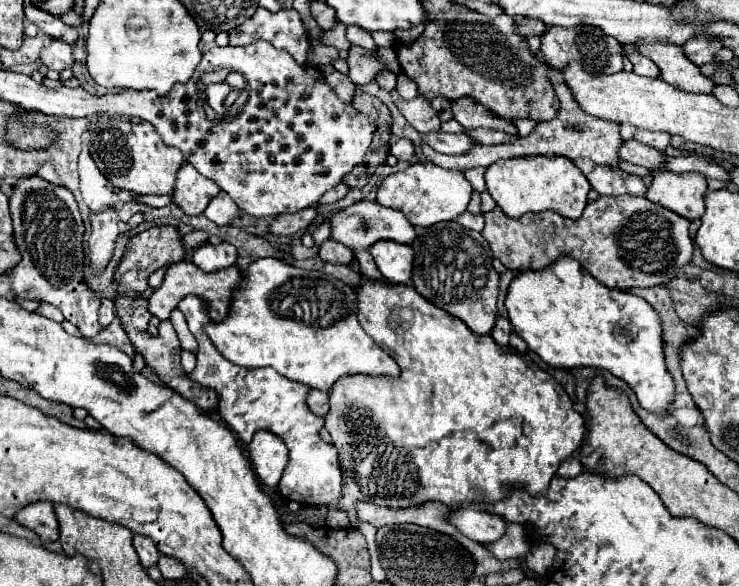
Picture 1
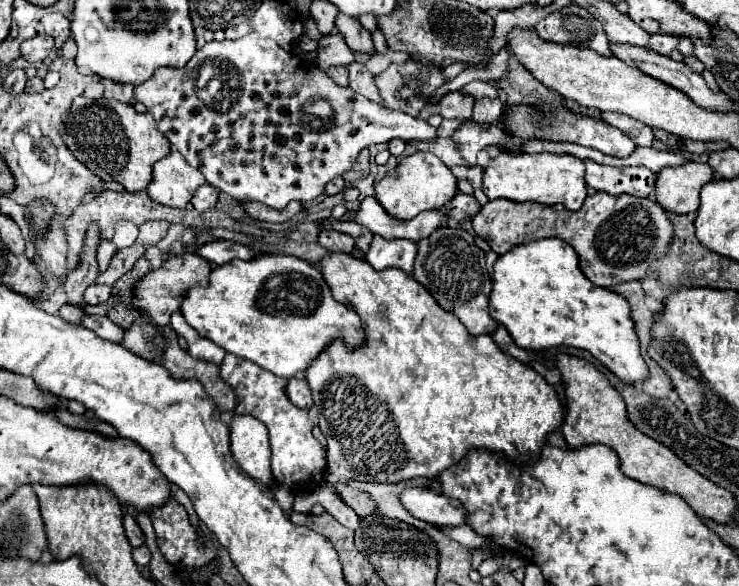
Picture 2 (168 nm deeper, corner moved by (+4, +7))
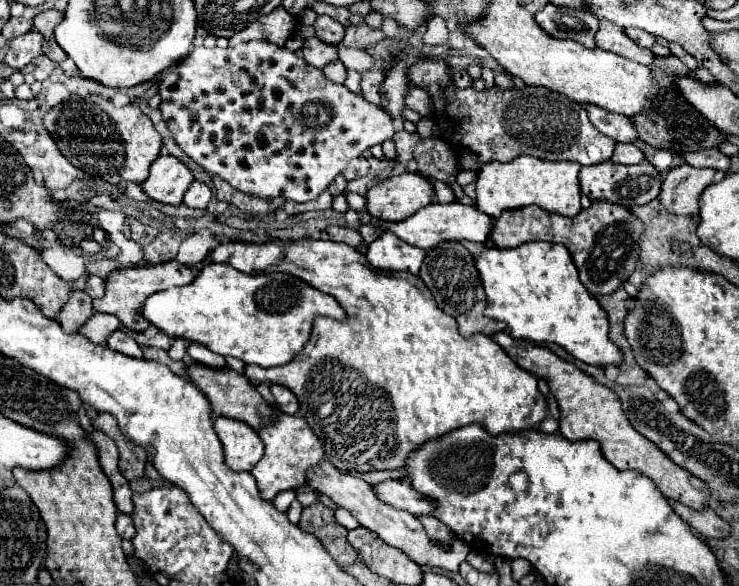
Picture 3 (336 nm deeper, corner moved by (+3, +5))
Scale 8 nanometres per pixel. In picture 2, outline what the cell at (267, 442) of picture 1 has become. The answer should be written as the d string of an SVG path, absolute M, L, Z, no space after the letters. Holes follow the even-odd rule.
M234 415L230 423L230 439L232 457L242 467L242 471L264 485L272 485L272 449L266 425L250 415Z

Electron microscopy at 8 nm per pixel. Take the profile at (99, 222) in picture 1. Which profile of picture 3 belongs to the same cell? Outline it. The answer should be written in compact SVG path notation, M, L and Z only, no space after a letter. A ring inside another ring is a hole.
M73 291L69 303L63 307L63 313L59 315L59 323L65 333L77 333L91 315L93 315L91 297L85 291Z

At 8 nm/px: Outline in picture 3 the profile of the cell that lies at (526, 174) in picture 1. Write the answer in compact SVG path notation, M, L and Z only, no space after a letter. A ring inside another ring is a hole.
M521 155L509 163L485 163L477 173L477 197L475 205L489 217L499 217L507 209L519 209L527 205L539 205L545 211L575 217L581 211L581 187L579 187L579 163L549 163L537 157Z

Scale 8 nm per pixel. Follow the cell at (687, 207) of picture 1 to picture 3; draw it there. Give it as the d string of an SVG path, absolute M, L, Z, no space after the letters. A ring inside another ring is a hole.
M679 165L671 169L661 187L661 203L671 213L697 215L699 197L705 187L713 183L715 169L695 169L689 165Z

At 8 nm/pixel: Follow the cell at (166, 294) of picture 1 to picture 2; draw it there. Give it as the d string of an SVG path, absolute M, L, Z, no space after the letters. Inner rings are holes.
M182 253L182 255L174 255L174 257L168 257L166 263L162 263L160 269L156 271L148 271L136 291L134 291L134 301L132 305L140 311L144 311L160 329L164 329L164 325L170 323L170 315L172 311L178 311L180 309L180 303L186 295L186 291L190 287L196 287L196 285L208 285L208 277L210 277L210 263L206 259L202 259L200 255L196 253Z

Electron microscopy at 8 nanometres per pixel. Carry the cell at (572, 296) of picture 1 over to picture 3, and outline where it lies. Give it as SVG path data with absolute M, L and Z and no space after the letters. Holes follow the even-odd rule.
M529 241L513 249L487 247L479 255L475 255L475 267L479 269L479 277L487 295L485 315L491 319L505 321L509 325L509 333L515 339L531 339L535 343L557 343L563 349L567 349L567 353L571 353L575 359L589 365L619 365L623 361L621 351L607 337L607 315L603 313L595 297L587 293L587 289L583 289L577 269L565 245Z

